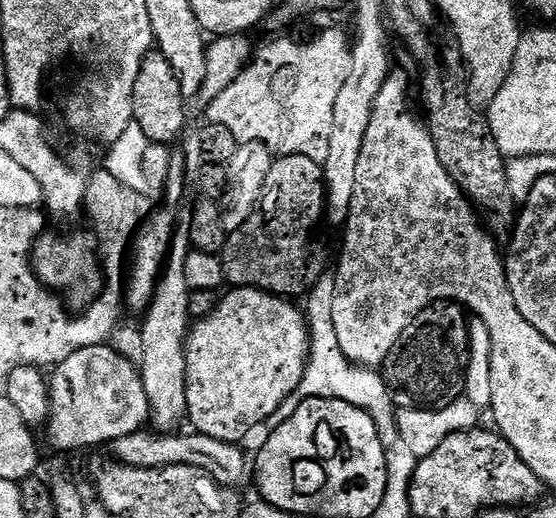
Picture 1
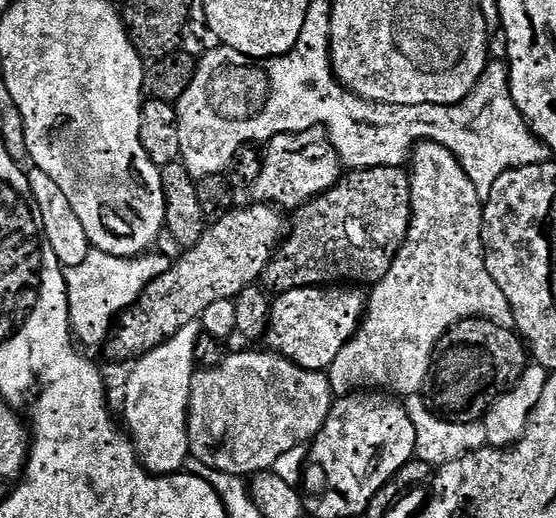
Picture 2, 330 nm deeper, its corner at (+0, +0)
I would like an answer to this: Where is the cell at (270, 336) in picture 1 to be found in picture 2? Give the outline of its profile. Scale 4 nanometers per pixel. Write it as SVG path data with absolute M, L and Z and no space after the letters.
M356 286L295 288L280 292L272 305L271 347L307 368L331 369L334 358L352 340L366 313L366 296Z

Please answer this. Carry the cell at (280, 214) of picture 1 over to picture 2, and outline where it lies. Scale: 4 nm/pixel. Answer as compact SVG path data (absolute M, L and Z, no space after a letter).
M362 168L352 170L347 174L341 175L340 182L330 190L326 190L320 196L313 196L307 204L301 204L295 216L296 225L293 228L291 225L290 231L285 235L280 247L276 249L276 254L273 256L272 263L269 264L266 273L267 279L272 279L277 284L277 289L280 292L289 292L295 288L336 286L341 282L360 282L356 280L365 280L368 286L374 286L379 280L386 278L394 258L400 253L408 237L408 231L412 225L412 181L409 173L404 168Z

